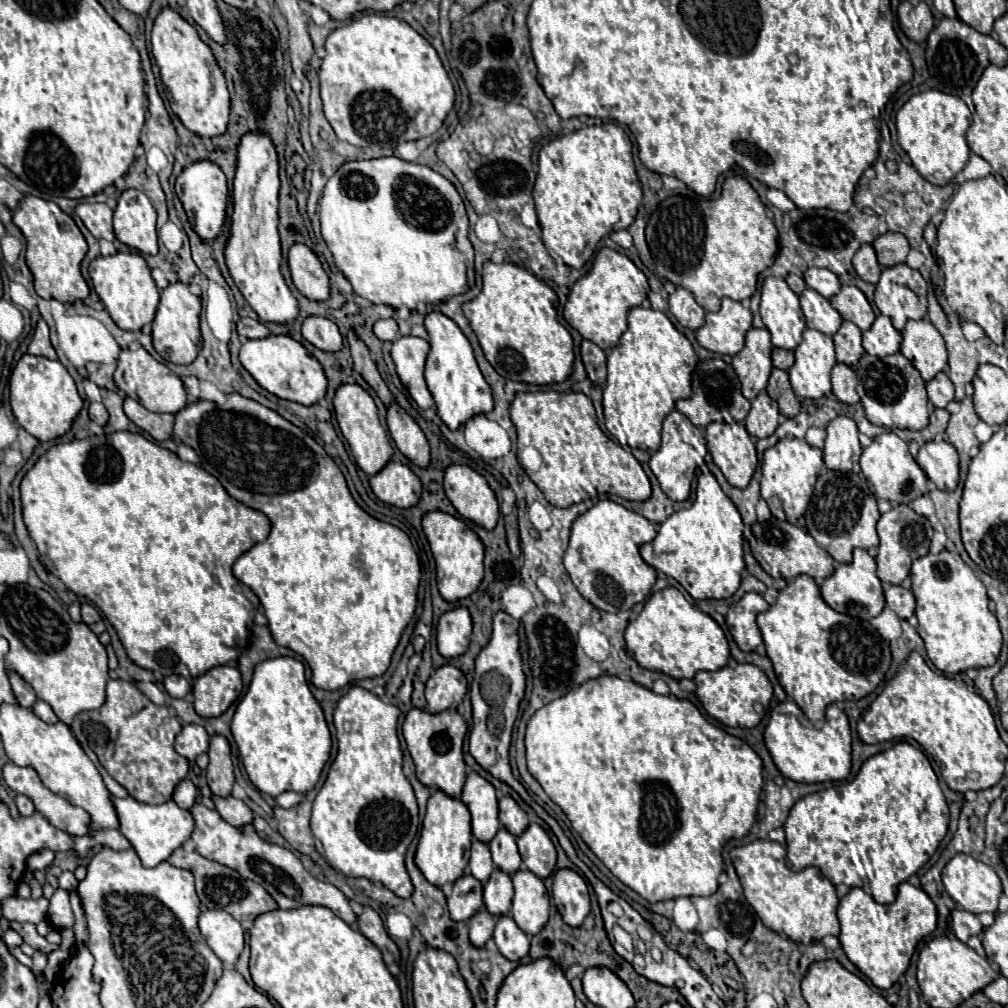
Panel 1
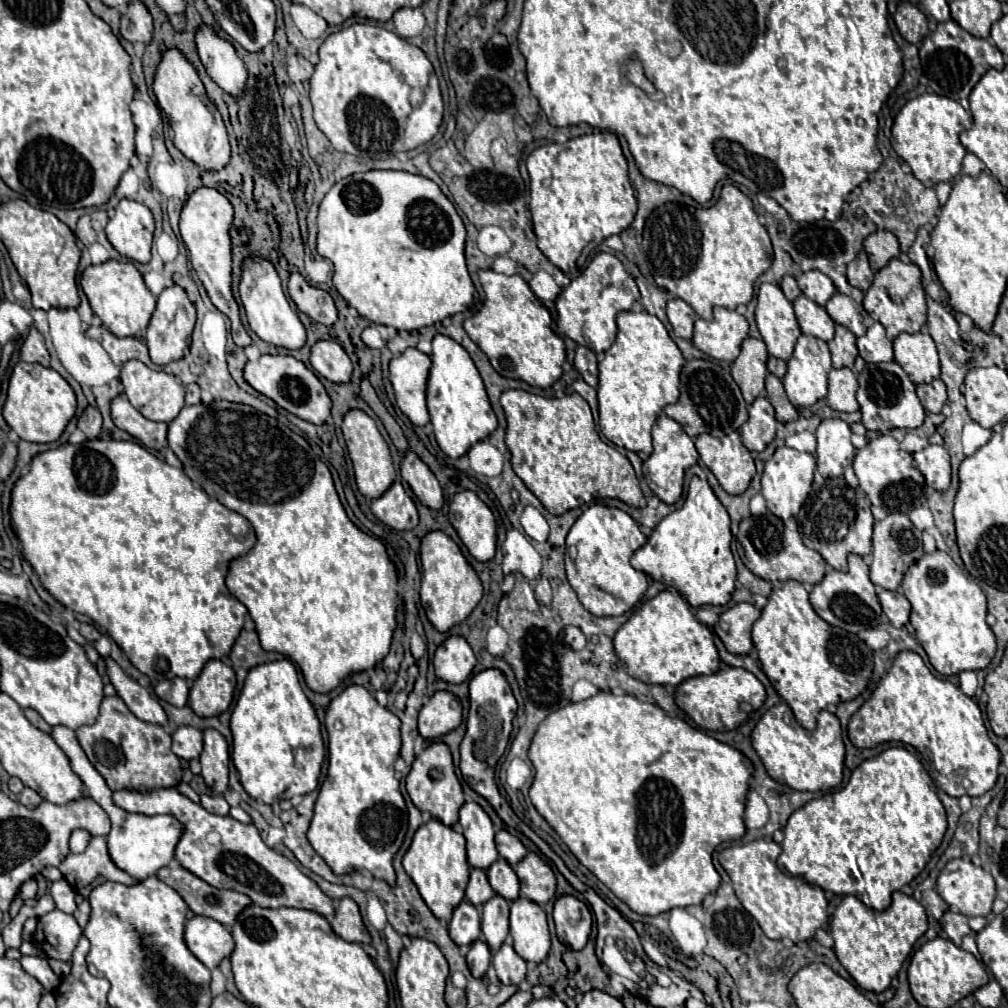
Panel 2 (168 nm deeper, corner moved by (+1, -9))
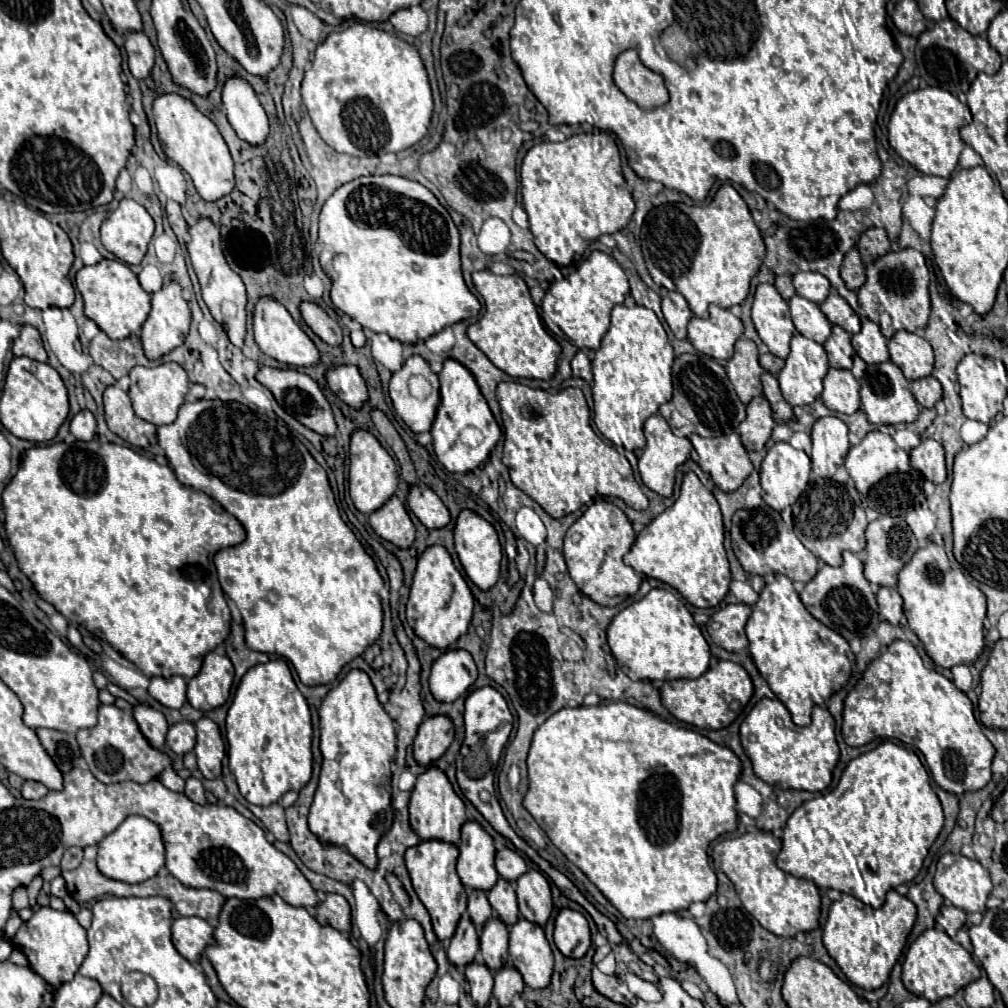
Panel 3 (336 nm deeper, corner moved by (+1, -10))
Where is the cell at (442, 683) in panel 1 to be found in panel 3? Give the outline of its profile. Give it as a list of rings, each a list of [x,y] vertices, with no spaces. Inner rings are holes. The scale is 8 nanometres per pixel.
[[[435,714],[425,718],[413,742],[415,760],[423,766],[433,764],[449,748],[453,738],[455,738],[455,726],[449,716]]]

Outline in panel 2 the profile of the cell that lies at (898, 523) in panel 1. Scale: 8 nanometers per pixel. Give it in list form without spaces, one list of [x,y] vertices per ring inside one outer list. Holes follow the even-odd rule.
[[[891,513],[883,521],[875,523],[873,529],[873,561],[871,561],[871,581],[883,589],[895,591],[909,569],[911,563],[915,563],[923,555],[923,543],[921,543],[921,531],[907,519],[903,513]]]

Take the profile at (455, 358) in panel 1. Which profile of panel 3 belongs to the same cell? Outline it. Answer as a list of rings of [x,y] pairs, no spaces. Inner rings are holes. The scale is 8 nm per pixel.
[[[447,358],[443,362],[439,382],[441,382],[441,388],[439,388],[441,404],[437,408],[437,416],[435,416],[433,428],[431,428],[435,454],[449,472],[471,472],[487,460],[491,448],[497,444],[497,440],[501,436],[501,428],[495,422],[495,418],[489,416],[491,408],[487,406],[487,400],[479,392],[479,386],[477,386],[471,370],[465,368],[459,360]],[[465,428],[477,428],[481,432],[483,440],[477,444],[477,448],[471,448],[461,440],[461,432]]]

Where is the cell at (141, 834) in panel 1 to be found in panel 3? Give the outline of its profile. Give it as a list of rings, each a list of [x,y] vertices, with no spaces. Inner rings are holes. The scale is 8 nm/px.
[[[143,816],[125,818],[125,822],[115,832],[111,832],[107,838],[101,840],[97,864],[99,870],[113,880],[123,880],[129,884],[149,880],[165,866],[165,842],[161,828]]]

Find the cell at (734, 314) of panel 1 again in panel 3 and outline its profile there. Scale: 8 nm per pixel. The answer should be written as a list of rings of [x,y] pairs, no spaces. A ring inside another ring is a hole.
[[[711,306],[709,308],[709,318],[707,320],[703,320],[703,318],[697,318],[697,316],[693,316],[691,318],[691,322],[689,322],[689,326],[687,326],[687,338],[689,338],[689,342],[699,350],[699,352],[703,352],[703,354],[707,354],[707,356],[711,356],[711,358],[715,358],[715,360],[729,360],[731,356],[733,356],[733,348],[735,348],[735,342],[737,342],[737,338],[743,334],[743,322],[737,318],[737,316],[733,316],[729,310],[725,310],[725,308],[719,308],[719,306]]]

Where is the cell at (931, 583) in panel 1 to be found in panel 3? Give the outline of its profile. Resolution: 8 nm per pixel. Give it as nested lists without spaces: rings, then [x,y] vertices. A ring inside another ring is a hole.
[[[929,544],[927,548],[919,548],[911,562],[899,572],[899,594],[903,598],[903,610],[909,622],[909,628],[917,634],[923,642],[927,656],[939,668],[953,668],[957,664],[973,664],[985,650],[985,634],[983,634],[983,620],[987,612],[985,594],[973,586],[961,570],[953,570],[945,550],[937,544]]]

